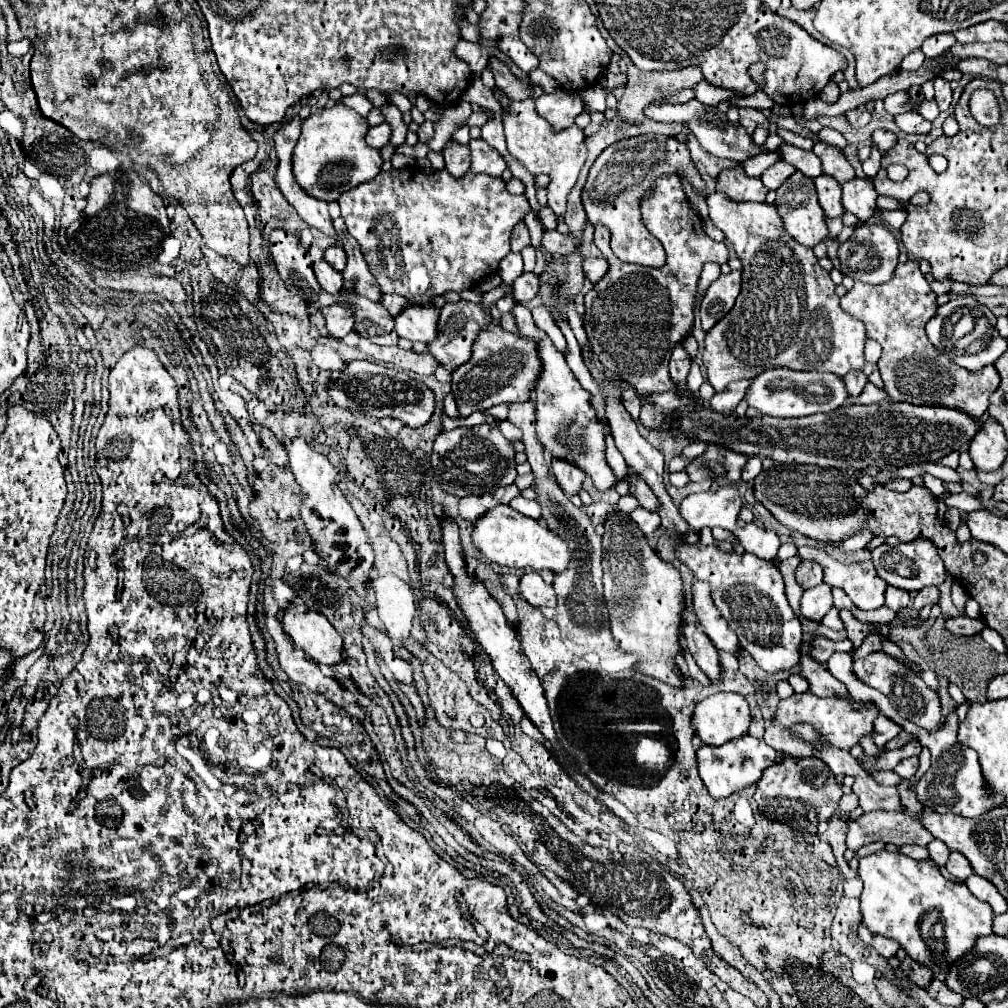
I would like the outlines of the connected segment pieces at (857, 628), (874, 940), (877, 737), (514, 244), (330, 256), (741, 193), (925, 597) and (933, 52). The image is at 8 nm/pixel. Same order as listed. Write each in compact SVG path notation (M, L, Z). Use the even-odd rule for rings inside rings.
M841 610L841 620L845 626L847 626L847 636L853 640L853 644L855 646L859 646L863 640L865 640L865 636L869 634L869 626L867 624L863 624L863 622L859 622L849 610Z
M859 926L859 938L863 942L867 942L869 946L873 946L883 958L891 958L897 954L899 950L899 944L891 938L885 938L885 936L879 936L879 934L871 934L871 930L867 930L867 926Z
M879 714L875 718L875 722L873 722L873 734L871 736L873 736L873 742L875 742L877 748L885 748L885 744L889 740L893 740L899 732L901 732L901 728L893 720L889 720L887 716Z
M521 222L521 226L515 226L513 234L511 234L511 250L513 252L521 252L523 248L527 248L531 244L529 240L529 230L527 226Z
M329 246L325 250L325 260L337 270L337 272L343 272L345 264L347 264L347 258L345 258L345 252L341 246Z
M743 166L725 168L717 176L717 192L727 194L737 202L765 202L767 188L759 178L749 178Z
M929 586L929 588L923 588L917 592L913 604L915 604L915 610L921 610L925 604L937 604L939 602L939 590L935 586Z
M937 34L937 36L927 38L923 42L921 50L923 50L925 58L935 58L935 56L941 56L945 50L949 50L953 44L955 44L953 34Z

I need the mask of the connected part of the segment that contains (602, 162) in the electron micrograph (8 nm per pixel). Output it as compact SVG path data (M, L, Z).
M641 134L625 138L607 146L601 152L601 156L593 162L583 188L583 206L591 224L603 224L611 230L611 250L619 260L649 268L661 268L665 264L665 250L661 242L649 234L649 230L643 226L639 218L639 196L647 192L647 186L651 186L651 178L657 178L659 174L667 172L683 172L695 186L695 192L703 196L705 184L697 174L693 162L689 160L687 146L677 138L659 134Z

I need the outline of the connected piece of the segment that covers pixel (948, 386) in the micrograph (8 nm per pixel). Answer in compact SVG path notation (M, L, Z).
M917 260L899 264L891 282L879 286L855 282L855 286L841 298L841 308L865 324L867 338L881 344L883 354L877 366L885 382L885 392L891 396L891 400L923 406L945 406L963 410L975 420L983 418L989 408L989 396L1001 382L999 372L991 364L979 372L969 372L943 356L927 340L925 324L937 310L937 296L921 274Z

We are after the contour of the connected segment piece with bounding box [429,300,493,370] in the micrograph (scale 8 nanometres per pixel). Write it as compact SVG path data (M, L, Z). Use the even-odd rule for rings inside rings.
M465 300L445 304L441 308L441 316L439 316L437 338L435 338L435 342L429 344L429 350L439 360L439 364L447 366L449 370L455 370L471 358L471 346L473 346L475 338L479 336L479 332L487 330L491 322L493 322L491 314L487 314L487 310L481 304L471 304Z

